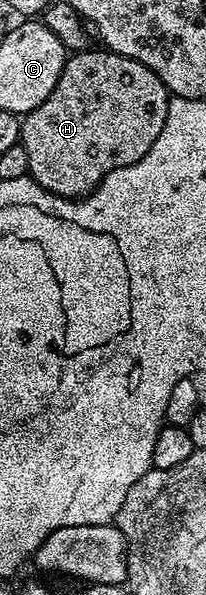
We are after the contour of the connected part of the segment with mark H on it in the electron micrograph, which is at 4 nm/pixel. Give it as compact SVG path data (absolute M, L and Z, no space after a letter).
M102 47L71 53L49 99L22 118L21 144L28 156L28 174L59 197L86 197L109 171L137 163L157 143L168 111L165 83L145 63Z

